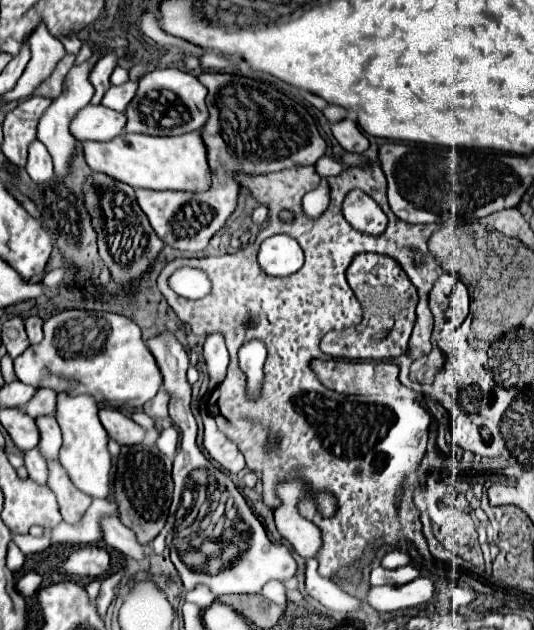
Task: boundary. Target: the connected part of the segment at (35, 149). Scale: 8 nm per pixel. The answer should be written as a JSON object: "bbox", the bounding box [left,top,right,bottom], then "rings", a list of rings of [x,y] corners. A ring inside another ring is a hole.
{"bbox":[25,140,53,184],"rings":[[[35,140],[29,146],[29,160],[25,170],[35,184],[45,184],[53,176],[53,164],[49,160],[49,152],[45,152],[45,146],[39,140]]]}

